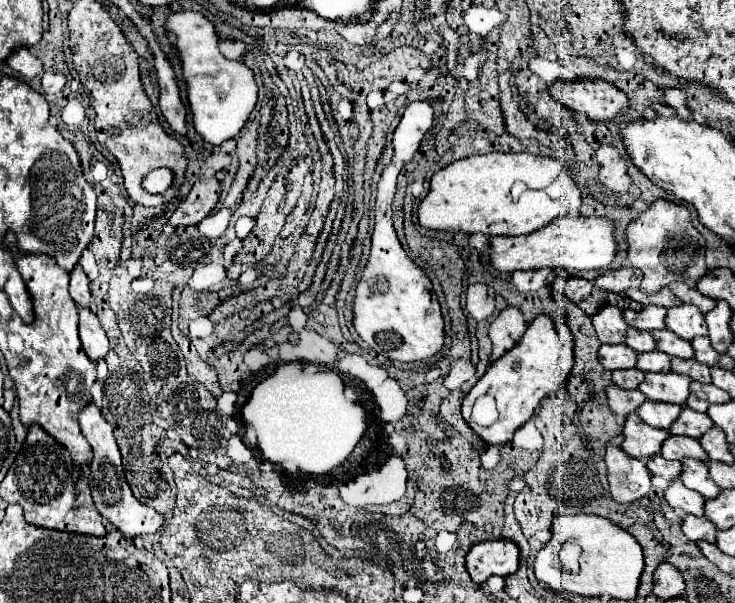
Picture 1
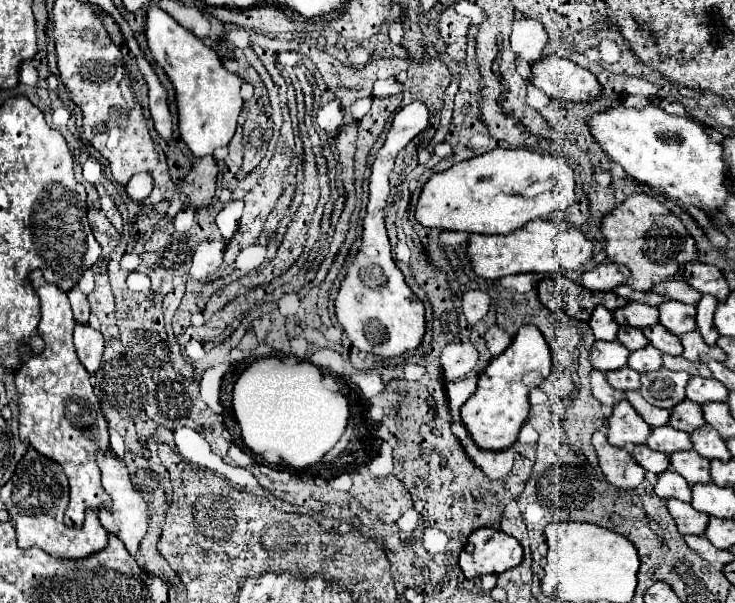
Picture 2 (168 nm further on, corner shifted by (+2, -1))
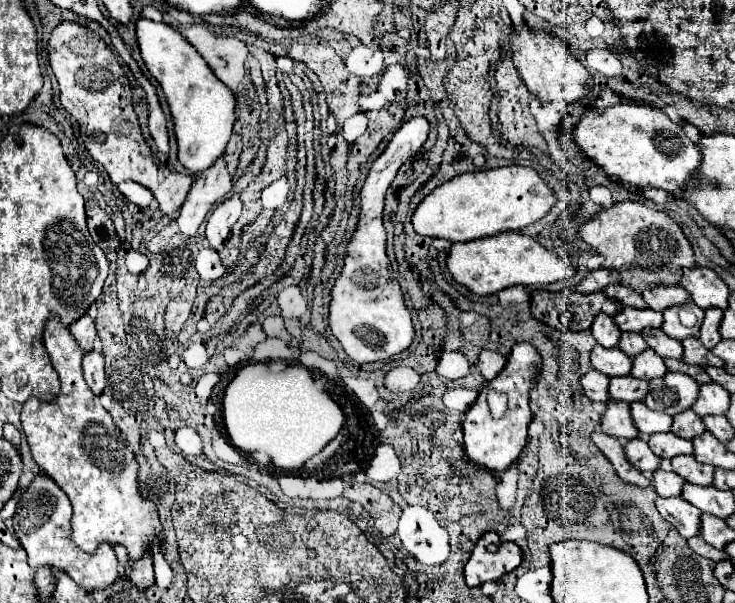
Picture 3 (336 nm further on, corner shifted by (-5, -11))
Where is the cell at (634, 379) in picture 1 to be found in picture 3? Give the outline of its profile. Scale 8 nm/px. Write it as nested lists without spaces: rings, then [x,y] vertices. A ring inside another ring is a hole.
[[[632,375],[612,377],[608,393],[612,399],[620,399],[620,401],[628,401],[628,403],[644,401],[644,397],[648,393],[648,383],[632,377]]]

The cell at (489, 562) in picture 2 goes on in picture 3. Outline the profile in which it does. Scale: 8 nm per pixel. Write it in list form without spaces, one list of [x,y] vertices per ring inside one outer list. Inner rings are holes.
[[[488,531],[476,541],[472,557],[464,567],[464,577],[468,587],[478,587],[486,581],[498,581],[522,563],[522,551],[516,543],[506,541],[496,553],[486,551],[488,543],[500,543],[498,533]]]

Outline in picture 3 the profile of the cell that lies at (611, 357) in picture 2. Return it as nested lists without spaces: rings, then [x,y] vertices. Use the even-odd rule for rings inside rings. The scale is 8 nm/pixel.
[[[594,345],[590,351],[590,363],[596,371],[608,375],[608,377],[622,377],[630,373],[632,367],[632,359],[628,355],[624,355],[618,347],[602,347],[602,345]]]

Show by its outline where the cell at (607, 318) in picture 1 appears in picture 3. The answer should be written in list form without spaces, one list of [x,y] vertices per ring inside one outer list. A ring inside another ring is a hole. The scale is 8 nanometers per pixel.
[[[598,315],[598,317],[594,319],[590,331],[592,331],[594,339],[596,339],[600,345],[608,347],[608,349],[614,347],[614,345],[618,343],[618,339],[620,339],[620,329],[616,327],[614,319],[608,317],[608,315]]]

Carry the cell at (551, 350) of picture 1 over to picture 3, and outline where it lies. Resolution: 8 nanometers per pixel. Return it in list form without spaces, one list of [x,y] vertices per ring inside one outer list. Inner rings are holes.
[[[516,343],[512,347],[512,353],[508,355],[508,363],[502,369],[502,373],[492,381],[496,391],[504,391],[508,395],[508,409],[506,413],[494,421],[490,417],[488,405],[486,405],[486,389],[480,389],[476,403],[466,411],[462,431],[464,431],[464,459],[476,469],[486,471],[506,471],[516,459],[520,457],[520,451],[526,445],[528,437],[528,423],[532,419],[532,411],[528,407],[528,393],[534,387],[534,379],[540,371],[540,355],[530,343]]]

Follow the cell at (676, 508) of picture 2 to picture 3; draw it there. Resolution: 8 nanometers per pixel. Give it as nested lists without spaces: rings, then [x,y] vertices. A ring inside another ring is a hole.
[[[658,497],[656,499],[656,509],[660,511],[660,515],[672,523],[678,533],[686,539],[694,537],[700,533],[700,511],[696,511],[696,507],[692,507],[692,503],[688,503],[684,497]]]

